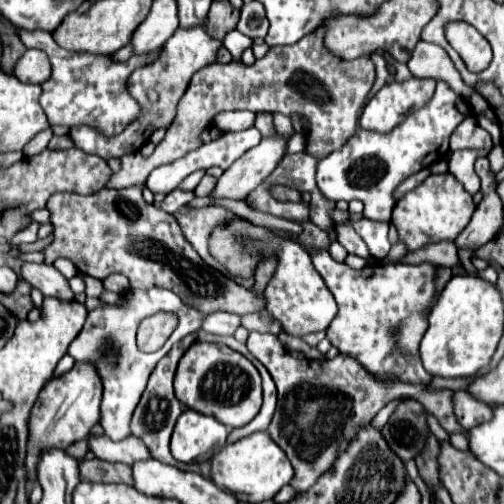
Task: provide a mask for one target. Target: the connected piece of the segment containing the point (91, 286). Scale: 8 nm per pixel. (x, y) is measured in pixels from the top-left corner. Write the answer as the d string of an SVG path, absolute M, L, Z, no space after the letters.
M83 275L82 279L85 283L86 296L99 298L104 290L102 281L88 275Z

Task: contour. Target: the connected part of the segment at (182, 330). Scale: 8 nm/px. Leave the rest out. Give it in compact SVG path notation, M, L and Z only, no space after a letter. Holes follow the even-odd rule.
M166 288L132 290L132 292L128 292L128 306L124 306L124 308L120 308L120 306L104 306L104 308L88 312L86 324L84 324L82 332L76 336L76 340L70 344L68 354L78 362L92 362L96 366L100 378L102 378L104 398L102 398L100 424L102 424L102 428L104 428L108 438L124 440L124 438L130 436L132 412L138 406L138 402L140 402L140 398L142 398L142 394L146 390L148 376L156 368L158 360L162 356L166 356L168 350L172 348L172 344L180 342L186 334L198 332L202 322L204 322L204 316L196 308L184 304L180 300L180 296L176 296L172 290L166 290ZM160 310L172 310L172 314L176 314L176 318L178 318L178 326L176 326L176 330L172 332L172 336L168 338L168 342L160 350L156 350L152 354L140 352L138 346L136 346L138 324L144 318L148 318L148 316L152 316L152 314L156 314Z

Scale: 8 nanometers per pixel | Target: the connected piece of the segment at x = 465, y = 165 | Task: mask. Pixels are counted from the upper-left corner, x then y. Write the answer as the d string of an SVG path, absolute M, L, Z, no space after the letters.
M462 150L462 152L452 152L450 156L450 172L464 184L464 188L470 194L476 194L480 190L480 178L474 172L474 160L478 156L486 156L488 150Z

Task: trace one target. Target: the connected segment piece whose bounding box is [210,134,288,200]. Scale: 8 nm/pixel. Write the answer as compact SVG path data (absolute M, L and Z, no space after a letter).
M282 134L262 138L262 142L244 152L224 174L218 178L212 198L234 198L244 200L284 158L288 138Z

